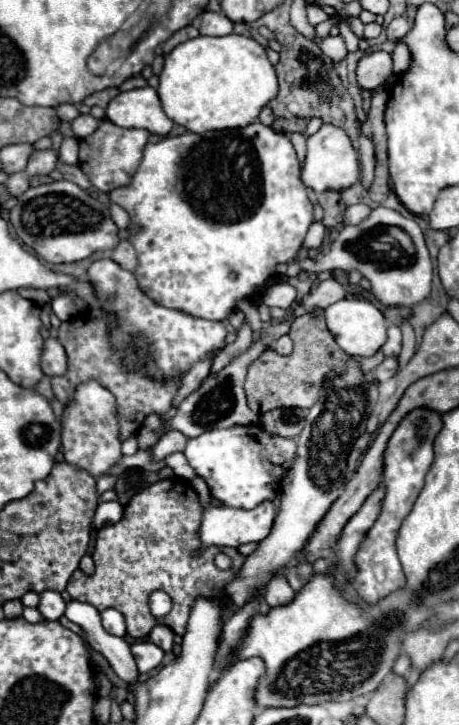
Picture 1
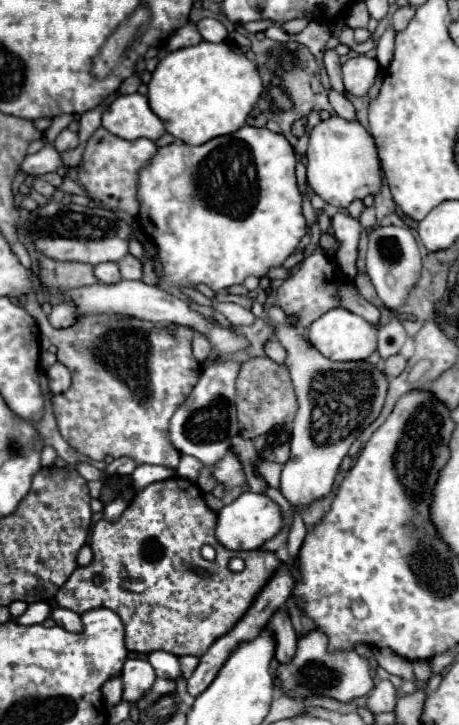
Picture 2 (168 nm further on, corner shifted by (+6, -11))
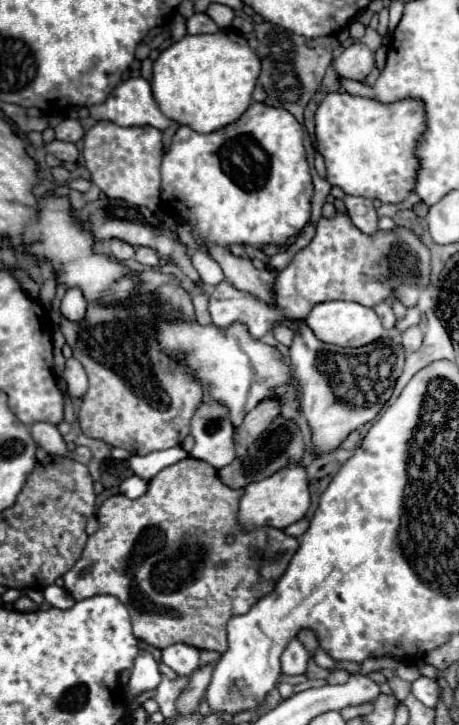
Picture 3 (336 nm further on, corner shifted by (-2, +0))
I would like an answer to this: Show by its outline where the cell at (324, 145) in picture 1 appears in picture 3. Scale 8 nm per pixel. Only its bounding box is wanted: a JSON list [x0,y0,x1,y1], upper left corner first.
[315,93,425,203]

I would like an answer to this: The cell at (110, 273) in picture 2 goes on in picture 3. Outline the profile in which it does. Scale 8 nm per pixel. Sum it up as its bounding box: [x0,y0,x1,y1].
[109,239,135,261]

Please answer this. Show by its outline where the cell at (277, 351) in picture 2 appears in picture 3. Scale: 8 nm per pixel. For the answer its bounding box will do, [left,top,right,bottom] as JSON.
[275,325,293,345]

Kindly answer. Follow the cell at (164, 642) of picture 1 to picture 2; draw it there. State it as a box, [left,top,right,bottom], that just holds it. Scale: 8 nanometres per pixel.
[149,652,181,680]

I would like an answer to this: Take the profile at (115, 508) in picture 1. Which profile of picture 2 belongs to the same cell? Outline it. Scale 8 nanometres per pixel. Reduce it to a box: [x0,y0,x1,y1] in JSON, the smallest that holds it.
[105,498,127,520]

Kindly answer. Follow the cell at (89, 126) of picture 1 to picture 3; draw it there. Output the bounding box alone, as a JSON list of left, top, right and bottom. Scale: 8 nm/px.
[55,119,85,143]

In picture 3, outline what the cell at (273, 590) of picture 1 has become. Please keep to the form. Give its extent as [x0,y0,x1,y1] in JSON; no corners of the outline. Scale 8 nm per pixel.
[281,639,309,675]

